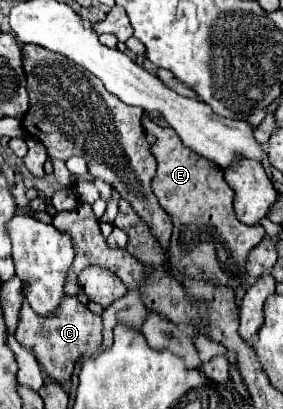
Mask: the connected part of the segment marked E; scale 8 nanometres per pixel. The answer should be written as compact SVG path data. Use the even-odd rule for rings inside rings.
M143 113L141 123L148 133L158 137L152 145L152 155L158 161L152 191L174 223L164 261L166 271L178 281L202 279L230 289L246 285L246 257L264 239L264 227L246 227L236 219L232 207L234 191L224 181L224 171L216 163L200 159L200 155L182 145L172 127L154 125L147 113Z

